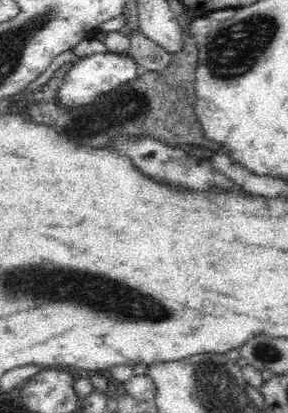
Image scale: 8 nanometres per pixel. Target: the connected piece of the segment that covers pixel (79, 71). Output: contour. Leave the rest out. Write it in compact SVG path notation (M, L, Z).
M109 51L106 54L87 55L87 57L79 58L69 68L61 80L63 84L52 96L54 96L54 102L59 108L65 108L65 110L83 108L95 104L101 95L110 93L120 85L135 79L138 76L137 71L136 61L131 56L127 56L127 53L117 54Z

